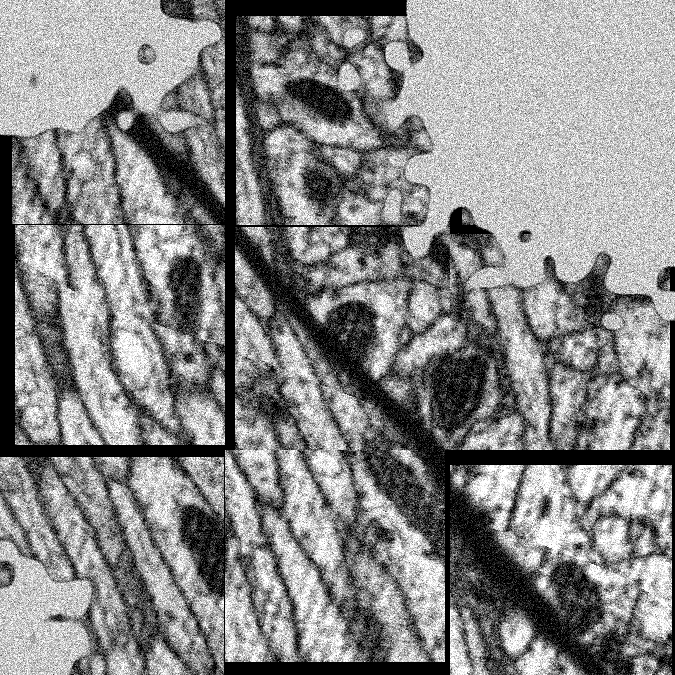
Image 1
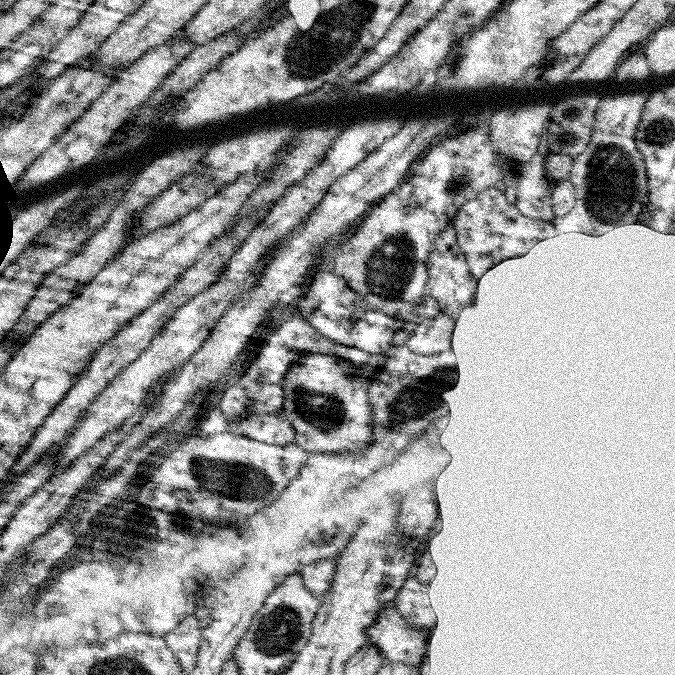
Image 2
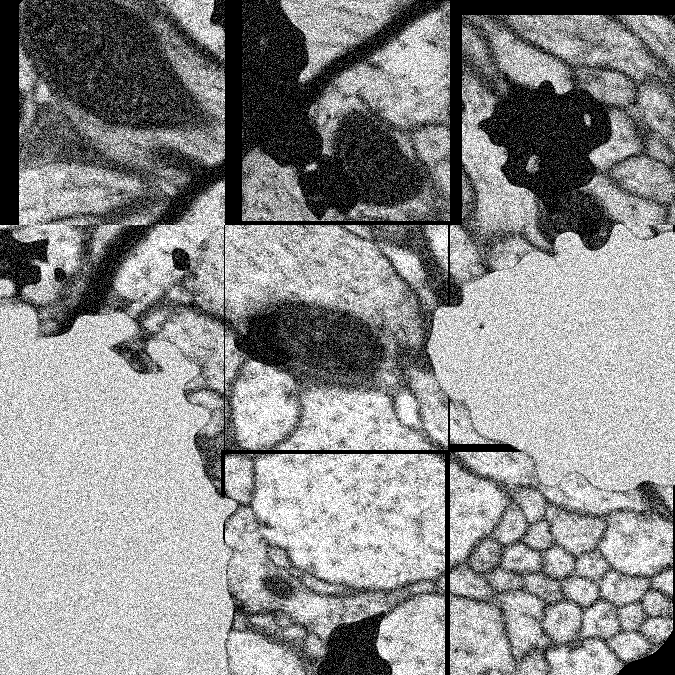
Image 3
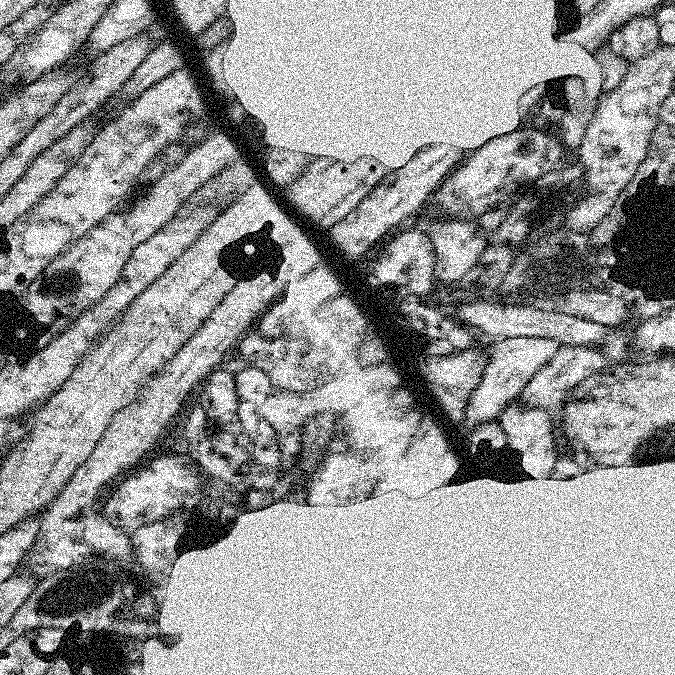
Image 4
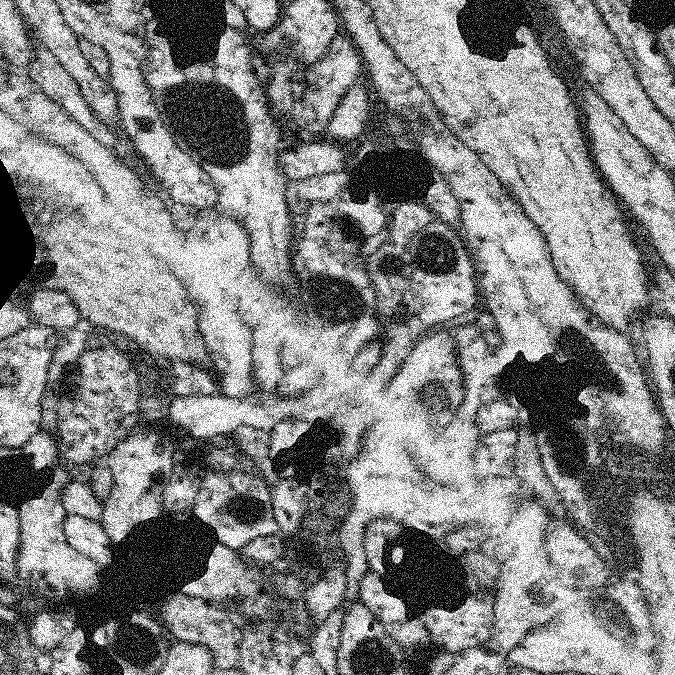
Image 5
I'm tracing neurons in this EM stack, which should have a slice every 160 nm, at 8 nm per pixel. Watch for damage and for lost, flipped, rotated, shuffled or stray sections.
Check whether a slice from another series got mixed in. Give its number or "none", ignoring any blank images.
3

